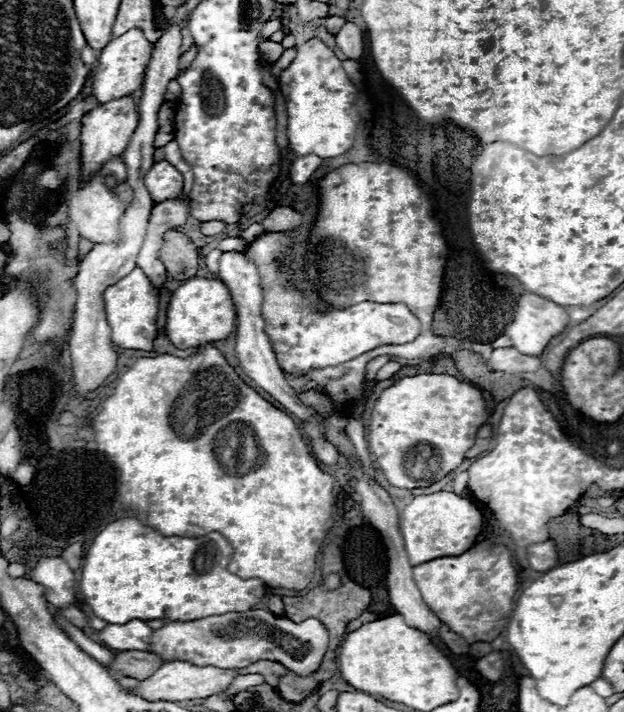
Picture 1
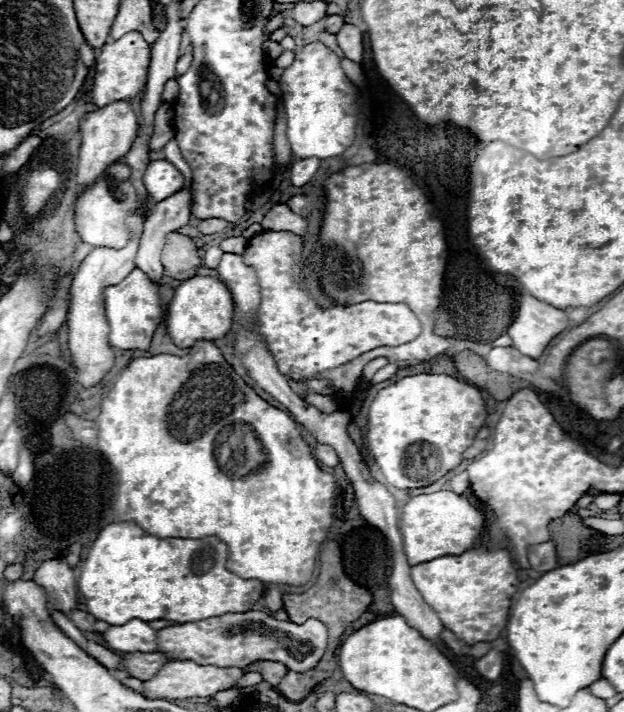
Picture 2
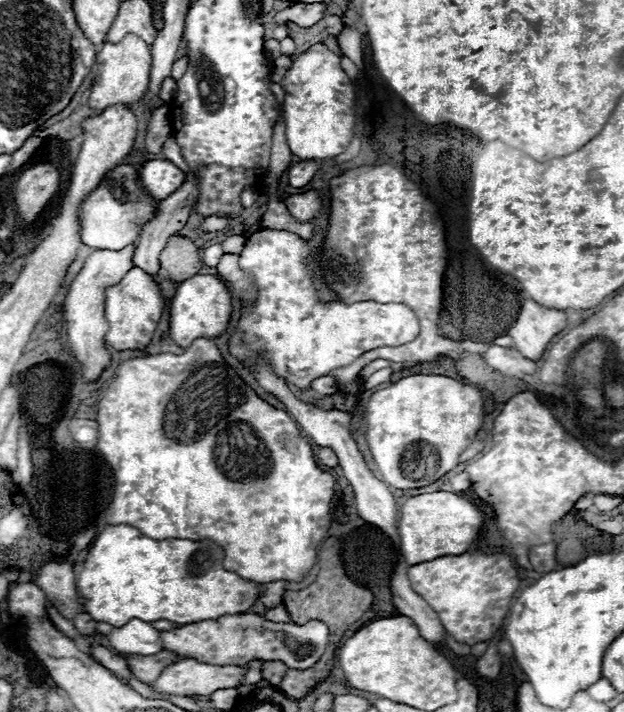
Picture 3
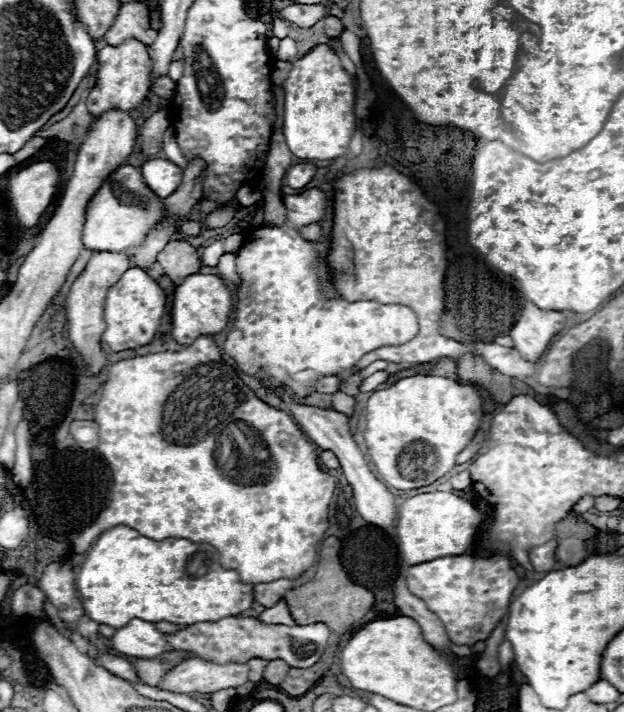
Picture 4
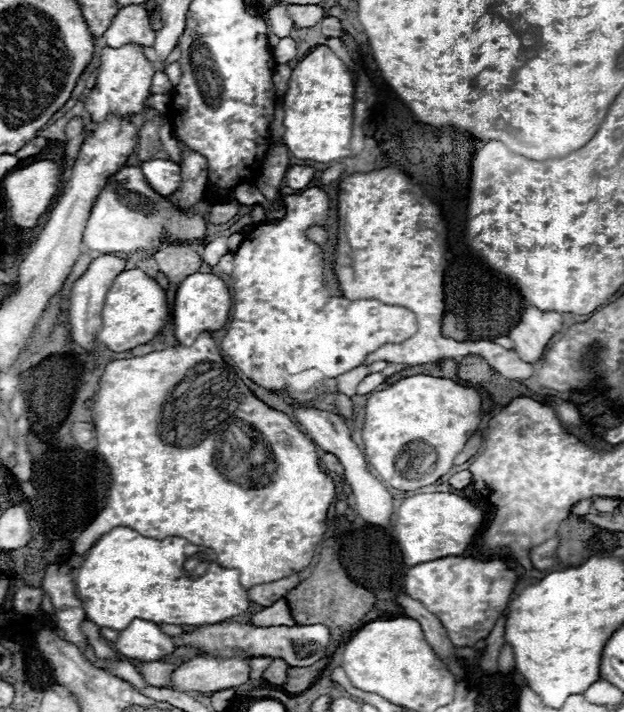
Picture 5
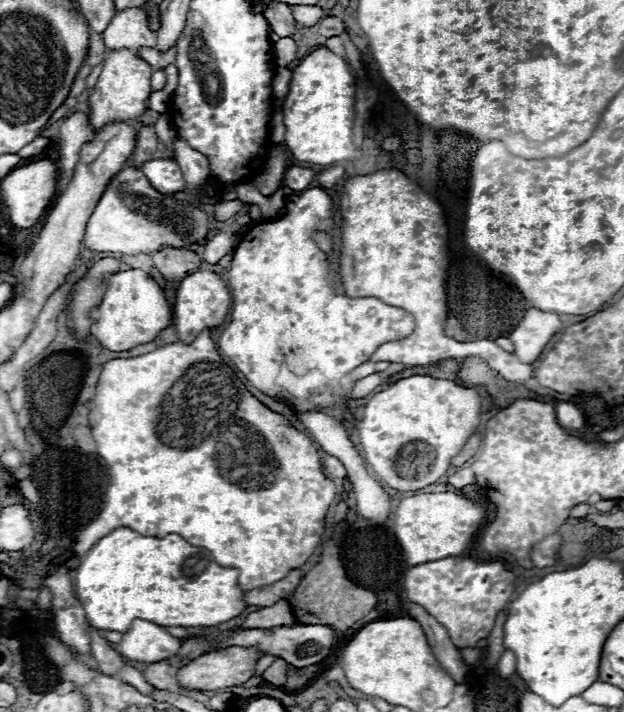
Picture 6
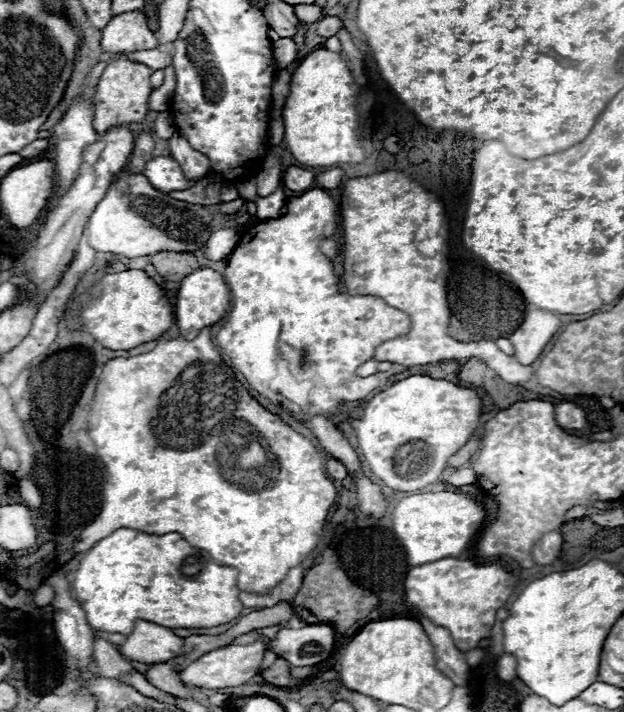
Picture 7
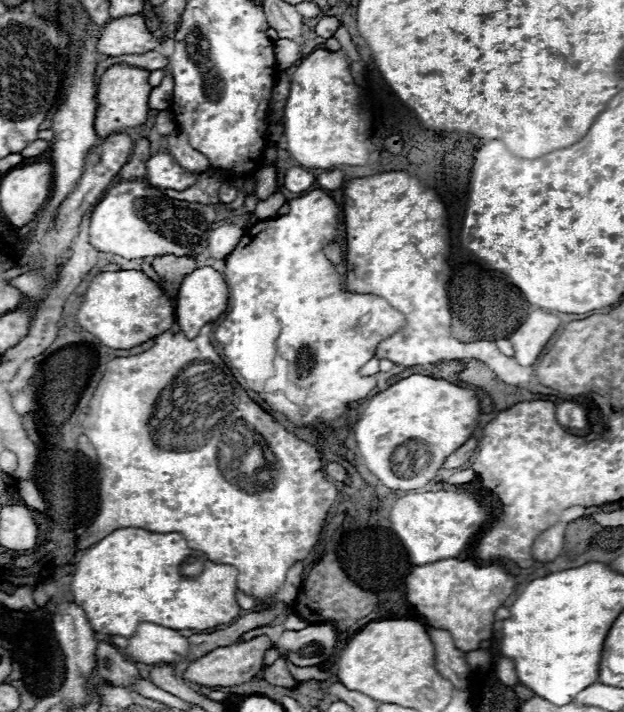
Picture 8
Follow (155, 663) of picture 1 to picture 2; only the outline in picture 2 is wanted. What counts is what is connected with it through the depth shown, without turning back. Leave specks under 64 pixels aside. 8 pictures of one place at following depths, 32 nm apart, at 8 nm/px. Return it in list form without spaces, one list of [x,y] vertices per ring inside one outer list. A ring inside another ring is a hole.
[[[132,652],[132,654],[124,654],[122,656],[122,662],[124,662],[124,668],[128,670],[130,676],[142,680],[142,682],[148,682],[152,680],[160,668],[168,662],[172,662],[172,658],[168,658],[168,654],[142,654],[142,652]]]

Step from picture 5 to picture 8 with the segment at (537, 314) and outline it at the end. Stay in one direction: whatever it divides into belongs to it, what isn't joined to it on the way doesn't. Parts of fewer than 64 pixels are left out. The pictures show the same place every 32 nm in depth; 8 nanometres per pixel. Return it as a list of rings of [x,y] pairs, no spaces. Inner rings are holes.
[[[534,310],[528,314],[526,322],[510,336],[510,342],[514,346],[514,358],[522,366],[532,366],[552,334],[558,330],[560,318],[550,312]]]

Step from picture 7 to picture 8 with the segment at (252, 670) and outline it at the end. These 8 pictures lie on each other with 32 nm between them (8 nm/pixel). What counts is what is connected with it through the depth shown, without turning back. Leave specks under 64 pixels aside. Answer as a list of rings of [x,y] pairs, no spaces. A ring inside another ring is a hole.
[[[264,634],[256,636],[256,638],[248,640],[248,642],[242,642],[242,644],[216,648],[212,652],[208,652],[206,656],[198,658],[196,662],[192,662],[186,668],[184,678],[194,682],[194,684],[202,684],[202,686],[236,686],[236,684],[244,684],[264,668],[264,654],[270,648],[272,648],[272,642]]]

